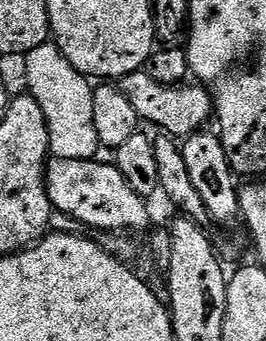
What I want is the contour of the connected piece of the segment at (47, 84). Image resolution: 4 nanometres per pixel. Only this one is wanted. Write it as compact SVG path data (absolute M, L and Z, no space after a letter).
M49 42L30 50L23 57L24 80L28 83L27 95L38 102L48 127L49 153L58 154L62 158L78 158L91 160L101 151L102 145L98 132L94 130L94 84L87 76L83 76L62 54L55 43Z

